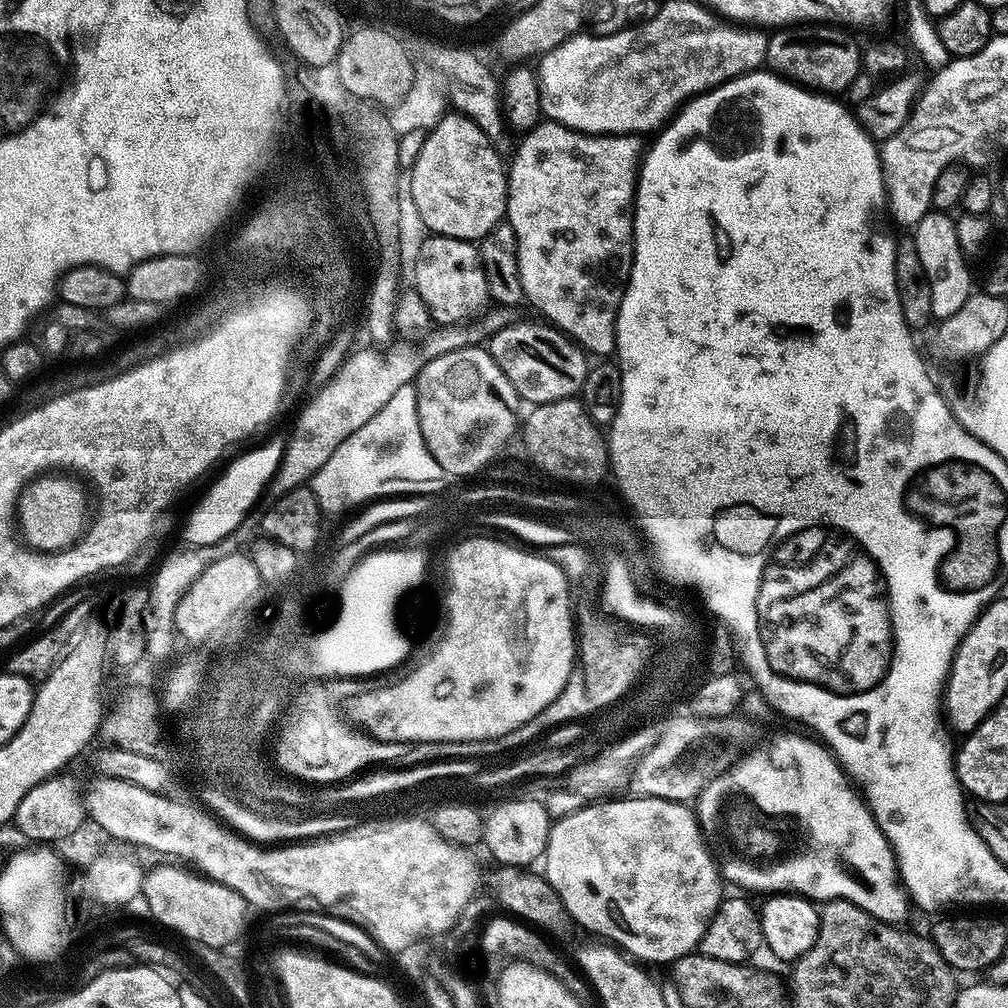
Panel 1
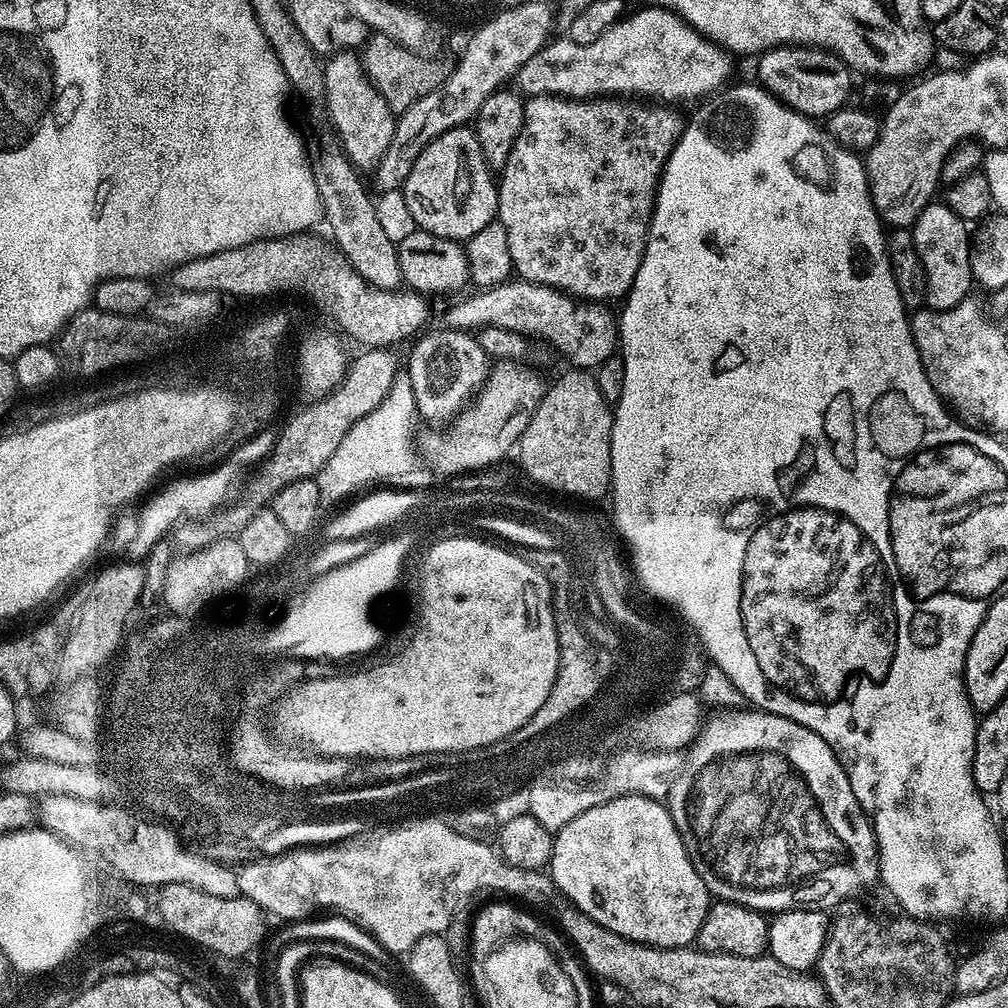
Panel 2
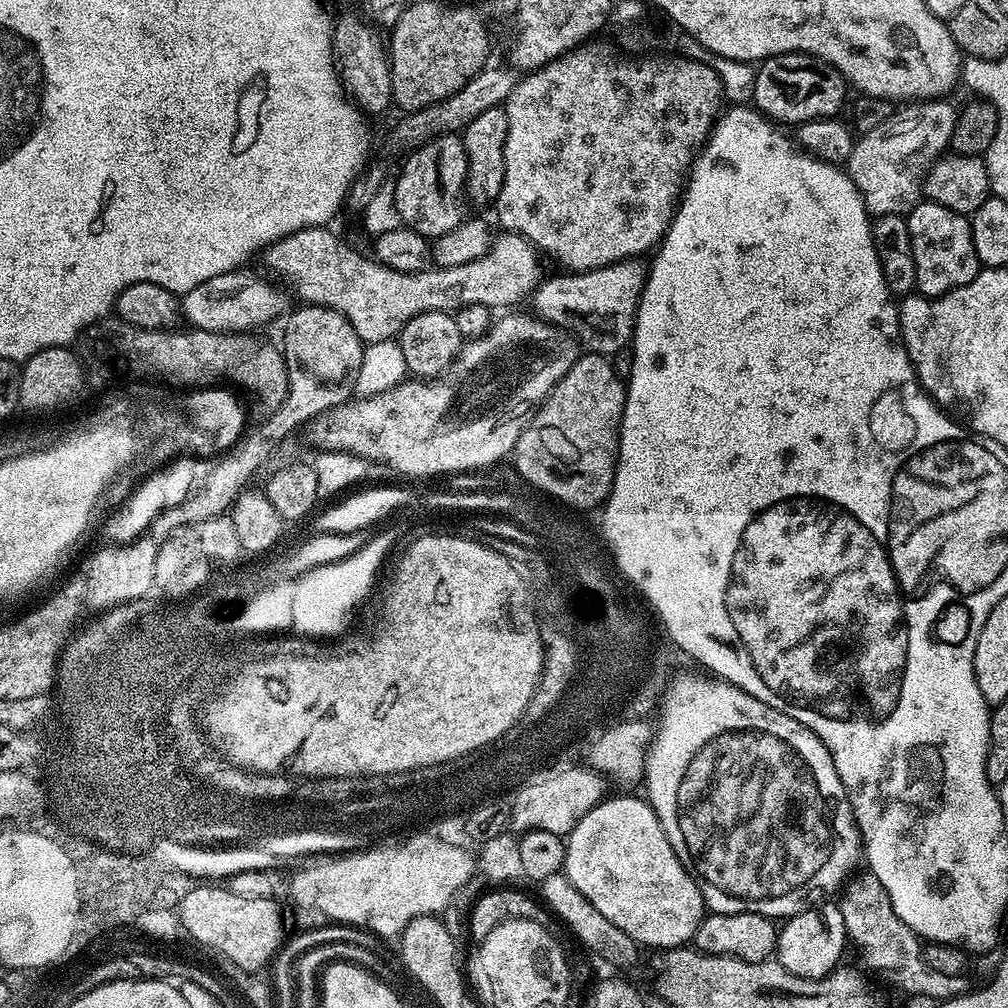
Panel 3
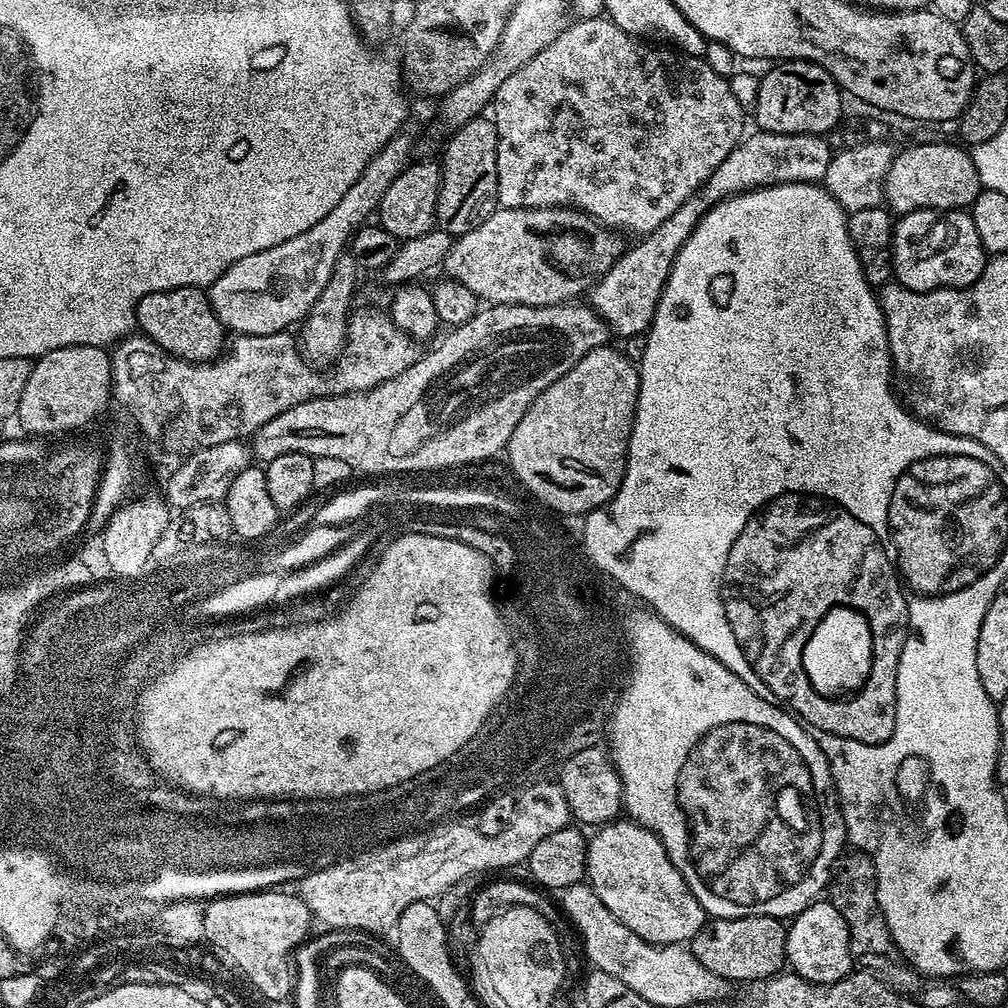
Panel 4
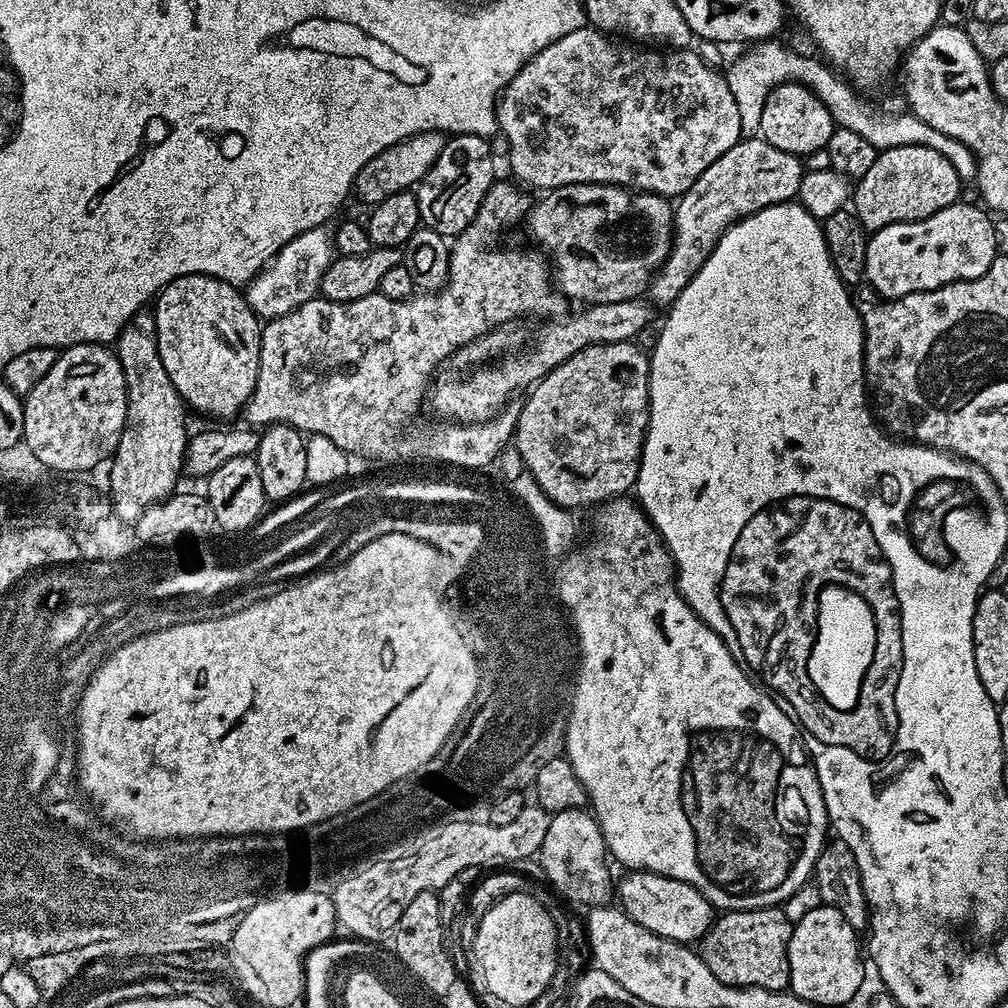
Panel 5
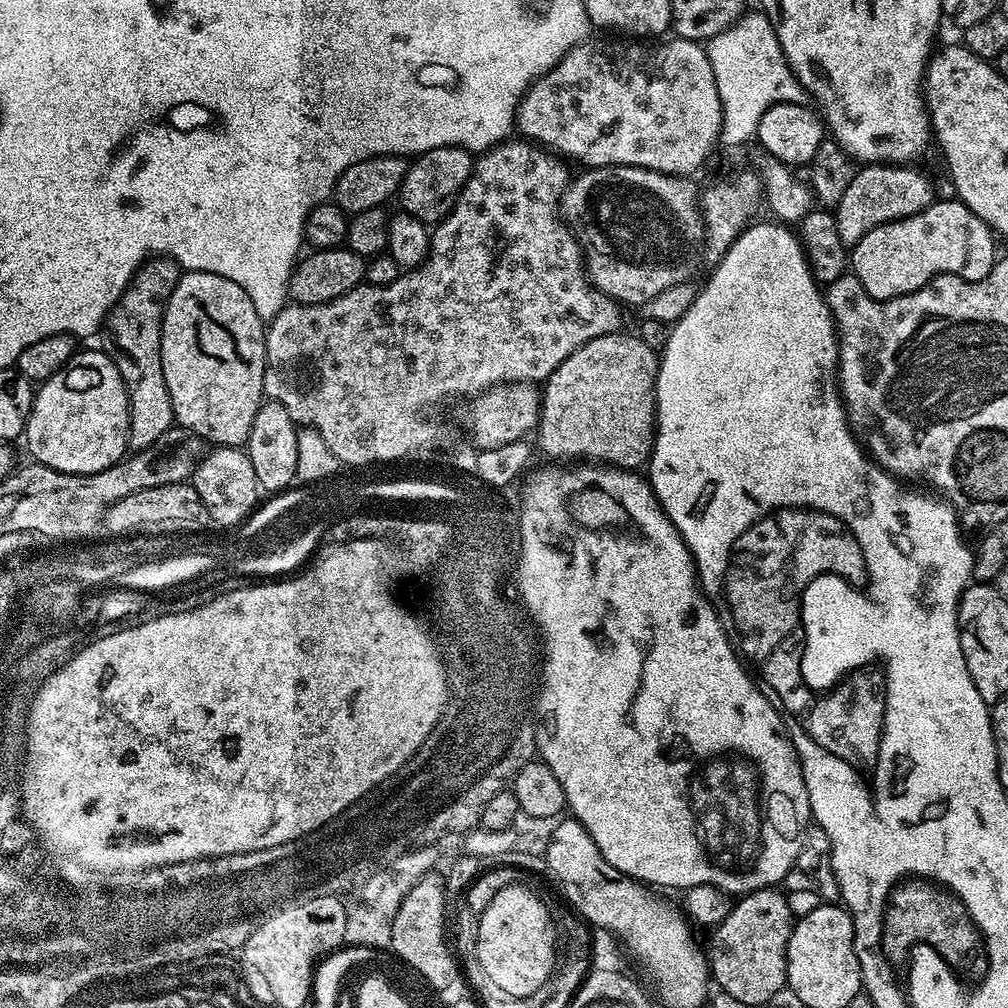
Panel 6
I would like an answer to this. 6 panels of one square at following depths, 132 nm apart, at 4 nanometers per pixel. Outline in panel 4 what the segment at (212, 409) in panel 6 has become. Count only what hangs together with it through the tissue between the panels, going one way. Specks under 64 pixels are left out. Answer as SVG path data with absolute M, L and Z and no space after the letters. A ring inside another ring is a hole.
M175 288L169 292L146 294L136 307L136 322L139 331L159 348L193 364L217 359L226 344L226 329L212 312L207 295L199 288Z

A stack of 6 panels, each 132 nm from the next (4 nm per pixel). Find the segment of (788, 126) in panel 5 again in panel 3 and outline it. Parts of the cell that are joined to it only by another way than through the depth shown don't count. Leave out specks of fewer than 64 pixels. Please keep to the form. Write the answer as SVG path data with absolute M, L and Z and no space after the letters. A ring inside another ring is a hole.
M789 52L786 56L771 57L756 68L752 100L767 119L781 125L799 126L810 120L835 117L836 111L844 104L844 88L846 89L846 81L838 69L815 56Z

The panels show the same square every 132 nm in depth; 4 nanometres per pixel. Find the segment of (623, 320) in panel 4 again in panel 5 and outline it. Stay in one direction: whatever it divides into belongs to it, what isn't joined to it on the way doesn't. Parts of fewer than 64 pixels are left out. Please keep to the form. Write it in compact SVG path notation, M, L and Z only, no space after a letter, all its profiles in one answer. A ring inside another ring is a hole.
M742 138L734 146L730 146L730 150L726 150L726 154L722 154L722 158L718 158L713 164L706 166L706 170L702 170L702 174L696 179L694 186L690 186L690 190L686 190L684 195L675 201L672 249L666 262L653 276L652 282L648 286L647 295L650 297L651 303L656 306L673 304L678 298L678 294L682 294L682 290L686 290L686 286L690 286L690 278L694 278L694 274L698 274L698 270L704 265L706 258L710 258L714 246L722 238L724 231L737 224L739 220L744 220L763 208L795 201L799 197L802 178L806 171L804 164L805 161L801 157L790 154L786 150L778 150L778 146L770 146L770 142L766 142L762 138Z

